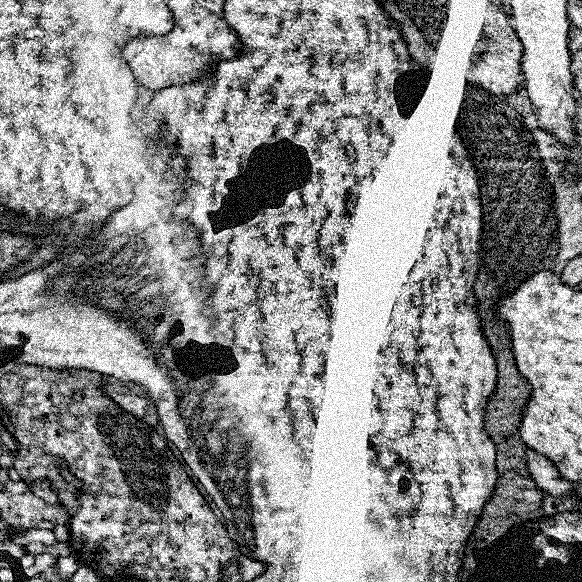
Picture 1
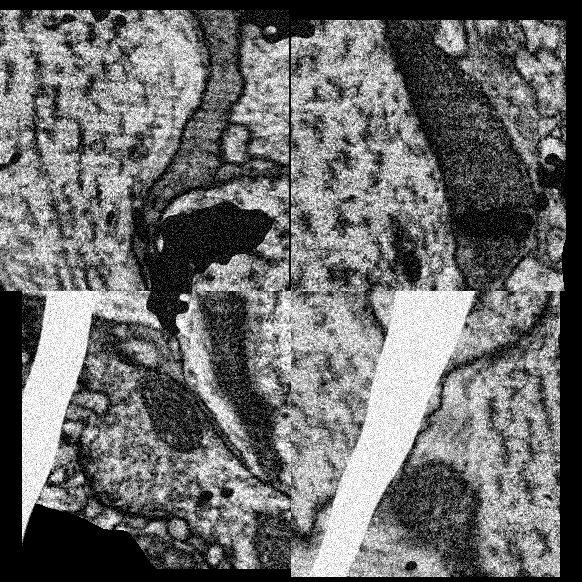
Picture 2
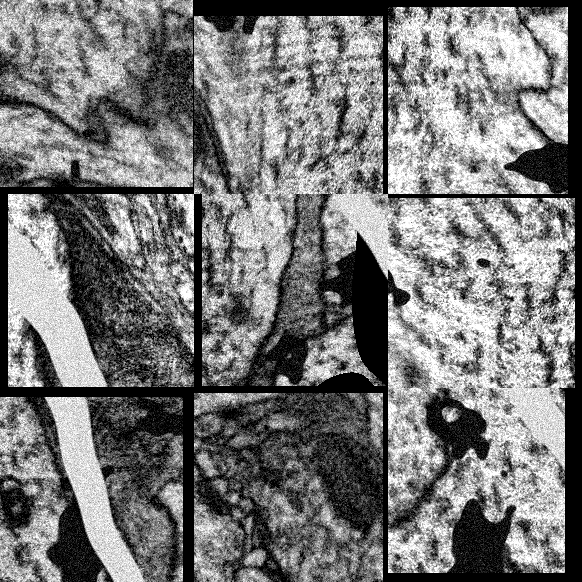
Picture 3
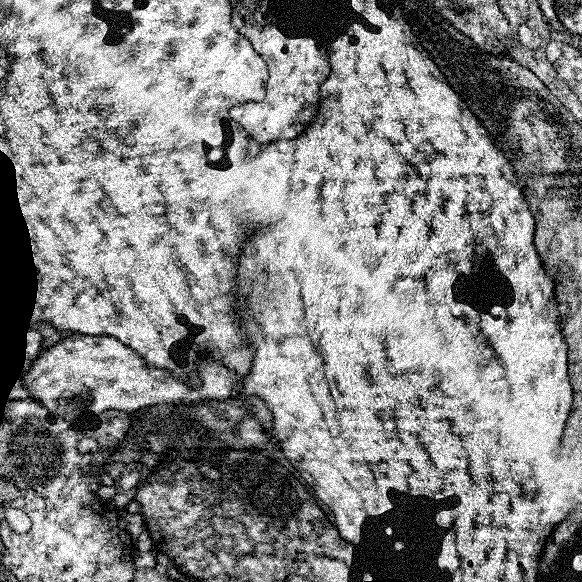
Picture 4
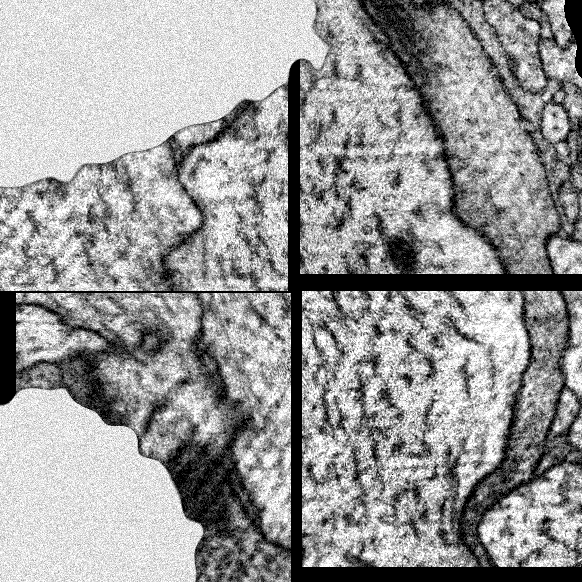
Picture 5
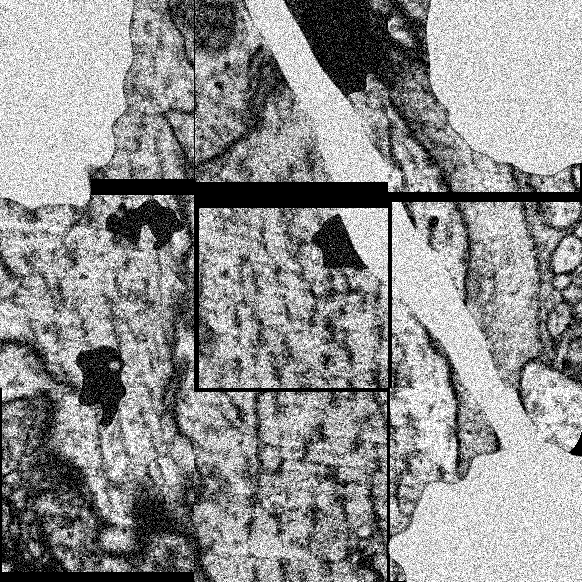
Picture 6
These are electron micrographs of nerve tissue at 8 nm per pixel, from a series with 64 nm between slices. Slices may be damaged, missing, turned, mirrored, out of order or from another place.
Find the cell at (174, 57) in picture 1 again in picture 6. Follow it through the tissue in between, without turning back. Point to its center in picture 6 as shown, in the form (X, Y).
(216, 37)

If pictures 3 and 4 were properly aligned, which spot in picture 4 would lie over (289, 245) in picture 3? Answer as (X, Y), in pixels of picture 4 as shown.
(563, 415)

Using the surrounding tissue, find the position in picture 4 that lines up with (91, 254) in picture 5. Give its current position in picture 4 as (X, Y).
(180, 255)

